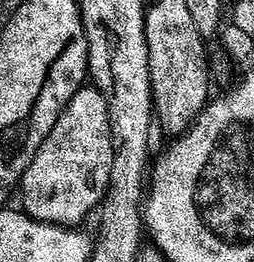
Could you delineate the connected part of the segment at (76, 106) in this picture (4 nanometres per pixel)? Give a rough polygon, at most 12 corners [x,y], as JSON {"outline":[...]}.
{"outline":[[108,100],[62,108],[20,177],[19,205],[75,227],[110,180]]}

